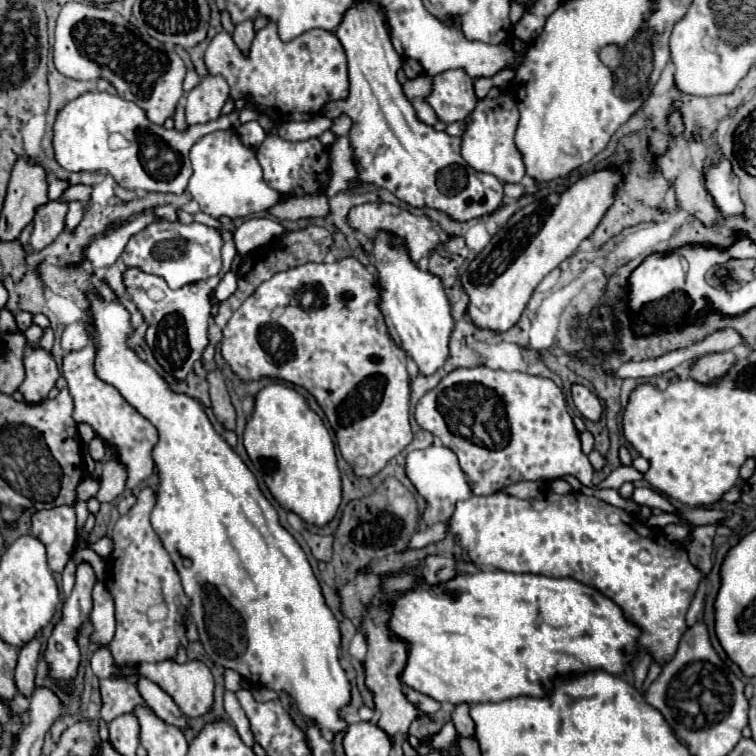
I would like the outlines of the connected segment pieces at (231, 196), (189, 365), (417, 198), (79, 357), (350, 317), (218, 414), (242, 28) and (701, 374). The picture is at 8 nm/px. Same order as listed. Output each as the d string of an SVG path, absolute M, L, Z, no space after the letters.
M232 129L208 133L200 141L196 141L190 151L190 161L194 173L188 183L188 193L200 205L200 209L214 219L240 219L254 213L260 215L280 201L280 193L276 193L264 183L262 167L256 159L254 149L244 147Z
M231 228L222 233L222 271L216 277L210 277L208 281L200 281L196 285L184 285L180 289L170 289L166 281L158 275L144 273L136 267L128 267L124 271L124 285L138 307L138 311L144 315L144 321L148 323L146 331L146 343L152 349L154 357L158 363L166 369L166 373L174 375L176 379L186 379L186 375L194 369L194 363L202 357L204 347L208 345L208 319L210 319L210 301L208 293L218 287L222 281L222 275L231 269L232 261L237 254L234 244L234 232L236 228Z
M360 1L354 9L348 9L336 37L348 61L350 95L328 102L321 113L330 119L342 114L352 119L352 163L360 181L384 187L412 207L438 209L454 221L470 221L500 209L504 203L504 185L490 173L472 169L462 159L462 139L418 121L412 103L396 79L402 57L392 49L376 5Z
M88 345L88 347L80 349L80 351L68 353L64 357L64 363L62 363L62 375L66 377L70 395L74 399L74 419L78 423L92 425L96 435L104 437L104 441L116 449L118 459L128 465L126 489L134 489L144 479L148 479L152 475L152 471L154 471L152 447L156 443L158 431L114 387L110 387L108 383L100 381L94 375L94 357L96 357L94 345Z
M346 257L342 261L334 261L334 263L306 263L306 265L300 265L300 267L294 267L294 269L288 269L288 271L282 271L282 273L276 273L272 279L264 281L244 303L240 309L234 311L234 315L230 317L228 325L224 327L222 331L222 343L220 343L220 349L222 349L222 357L224 361L230 365L230 369L244 381L258 381L258 379L264 379L264 377L270 377L270 379L282 379L282 381L288 381L292 385L300 385L304 387L310 395L314 395L314 399L318 401L320 409L324 411L330 427L334 429L336 433L336 439L338 439L338 447L340 447L340 453L342 457L354 465L354 473L358 477L372 477L376 475L378 471L384 469L384 465L396 457L402 449L406 449L406 445L412 441L412 429L410 429L410 421L408 421L408 415L410 415L410 381L408 381L408 371L406 371L406 353L392 341L388 329L384 329L384 317L380 313L380 289L378 289L378 279L354 257Z
M218 371L208 373L208 383L210 383L210 399L212 399L212 411L218 423L224 425L226 431L234 431L236 427L236 413L230 403L230 395L226 391L224 379L220 377Z
M242 21L242 23L238 23L238 25L236 25L232 39L234 39L236 47L238 47L242 53L248 53L248 51L250 51L250 43L252 43L254 35L256 35L256 33L254 33L252 23L250 23L250 21Z
M720 351L720 353L708 353L704 357L698 357L694 361L694 365L690 367L690 377L700 381L700 383L708 383L708 381L716 381L718 377L722 377L730 367L732 361L736 361L732 351Z

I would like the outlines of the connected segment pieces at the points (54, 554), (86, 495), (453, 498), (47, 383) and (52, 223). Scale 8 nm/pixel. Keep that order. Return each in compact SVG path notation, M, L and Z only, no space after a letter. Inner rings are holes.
M56 507L38 511L32 517L32 535L46 547L48 567L62 573L76 549L76 513L74 507Z
M86 477L80 485L78 485L78 499L88 501L90 497L94 497L98 493L98 481L94 477Z
M434 443L422 451L412 451L406 459L406 475L410 477L410 481L414 483L418 493L428 503L428 509L424 515L426 525L434 525L438 521L448 521L456 509L456 503L474 495L472 485L470 485L466 473L460 469L454 451L440 443Z
M40 347L32 349L30 353L24 355L24 369L26 369L26 379L18 387L18 391L28 403L44 401L50 389L54 387L56 379L60 377L60 371L52 353Z
M48 201L36 209L34 215L34 231L30 237L32 251L44 249L48 243L52 243L60 231L64 231L64 219L66 219L68 203L66 201Z

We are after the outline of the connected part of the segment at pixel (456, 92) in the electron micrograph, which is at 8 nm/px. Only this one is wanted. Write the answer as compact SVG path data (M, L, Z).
M450 69L434 77L428 103L434 107L438 119L454 123L466 119L474 111L478 97L472 83L464 69Z

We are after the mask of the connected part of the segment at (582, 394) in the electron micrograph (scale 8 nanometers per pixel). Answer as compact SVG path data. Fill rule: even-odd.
M572 385L572 399L574 399L574 405L578 407L578 411L590 419L590 421L598 421L600 415L602 415L602 403L598 399L598 395L594 395L588 387L584 385Z

